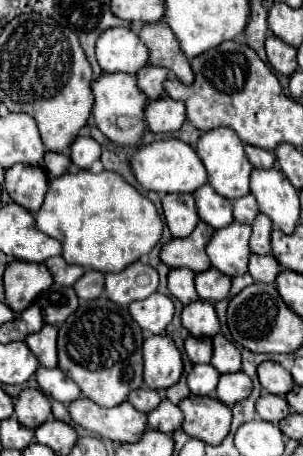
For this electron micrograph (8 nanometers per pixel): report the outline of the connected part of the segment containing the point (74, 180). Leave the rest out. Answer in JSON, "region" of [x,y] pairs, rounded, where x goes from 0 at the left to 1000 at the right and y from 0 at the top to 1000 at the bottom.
{"region":[[[241,375],[208,388],[162,397],[155,432],[135,458],[116,467],[122,502],[149,515],[188,524],[208,537],[208,568],[221,577],[261,577],[267,586],[314,590],[333,599],[406,594],[419,581],[452,572],[465,559],[485,559],[538,515],[538,485],[512,458],[512,450],[465,428],[439,406],[426,406],[399,384],[373,375]]]}

